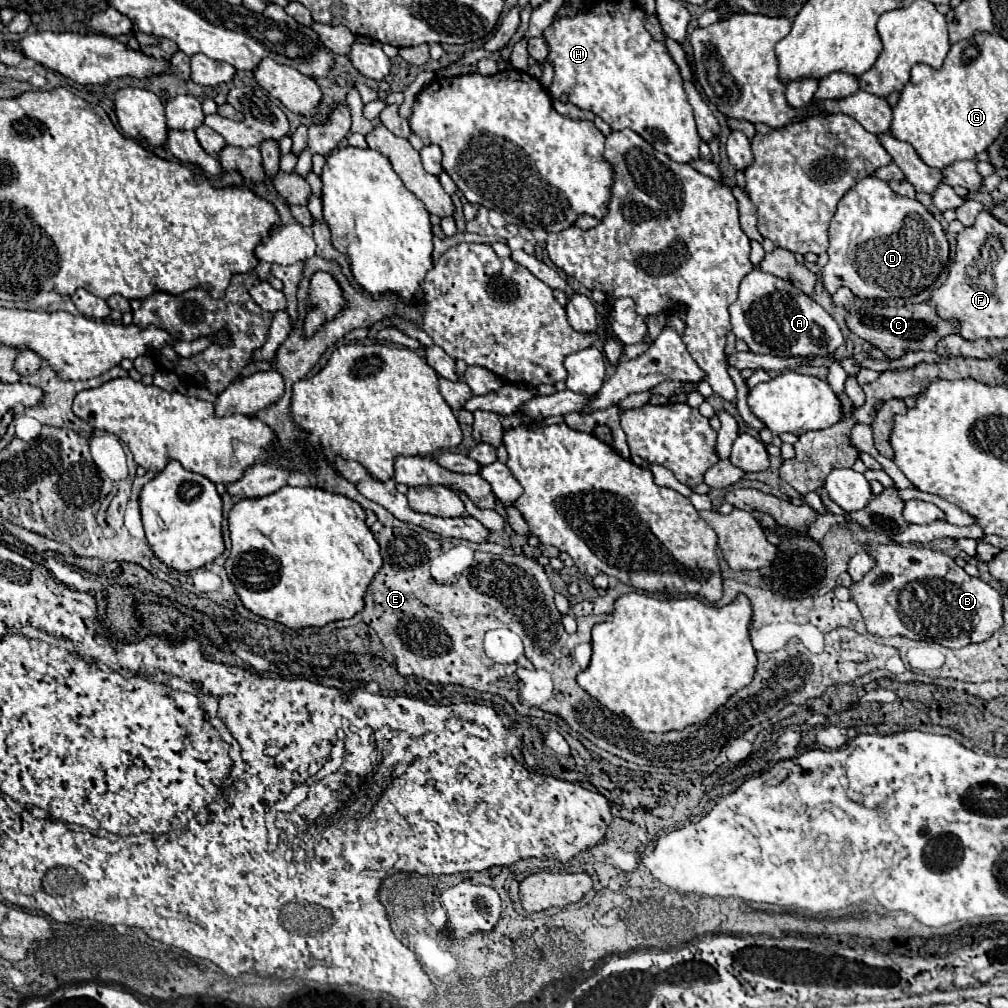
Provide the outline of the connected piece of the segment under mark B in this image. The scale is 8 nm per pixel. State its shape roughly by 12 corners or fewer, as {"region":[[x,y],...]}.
{"region":[[863,544],[851,600],[875,636],[963,648],[1001,594],[951,556]]}

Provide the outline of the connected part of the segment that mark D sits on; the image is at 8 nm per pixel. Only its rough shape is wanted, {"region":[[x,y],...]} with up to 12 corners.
{"region":[[867,176],[829,224],[829,294],[907,298],[949,260],[941,224]]}

